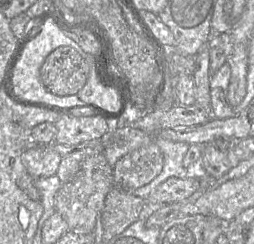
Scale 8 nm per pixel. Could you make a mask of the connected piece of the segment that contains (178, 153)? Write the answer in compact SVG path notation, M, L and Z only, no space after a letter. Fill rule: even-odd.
M155 139L155 143L163 154L163 168L150 183L137 189L129 190L133 195L145 200L156 187L170 177L207 178L205 175L200 174L200 167L199 169L194 166L184 167L183 158L190 145L166 139Z

